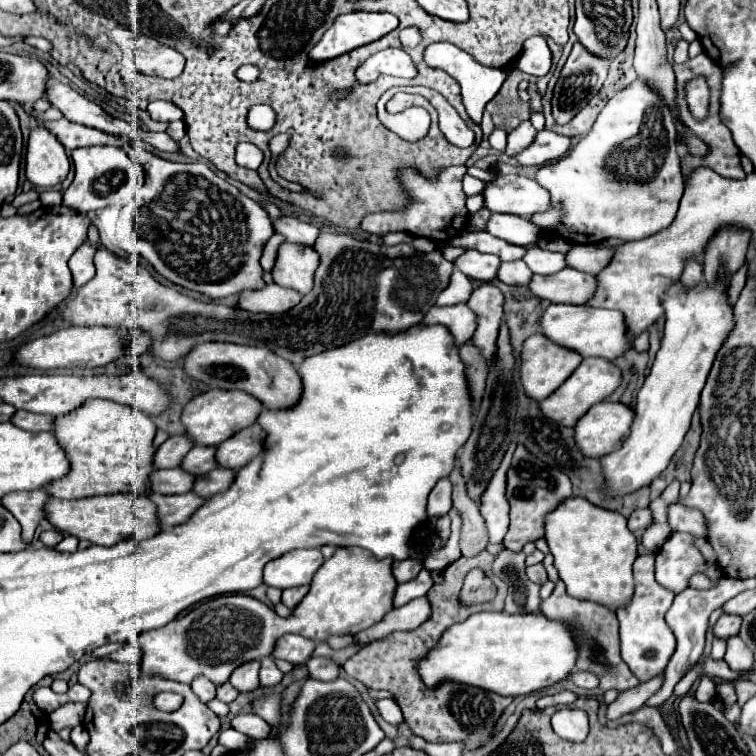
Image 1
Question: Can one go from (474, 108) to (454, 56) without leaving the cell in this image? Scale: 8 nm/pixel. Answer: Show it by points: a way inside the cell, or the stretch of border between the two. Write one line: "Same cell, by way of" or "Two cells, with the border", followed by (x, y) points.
Same cell, by way of (470, 81)

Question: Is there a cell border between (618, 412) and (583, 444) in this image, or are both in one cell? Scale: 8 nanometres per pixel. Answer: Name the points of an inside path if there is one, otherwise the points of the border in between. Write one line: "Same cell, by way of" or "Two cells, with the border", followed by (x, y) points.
Same cell, by way of (616, 410), (595, 436)

